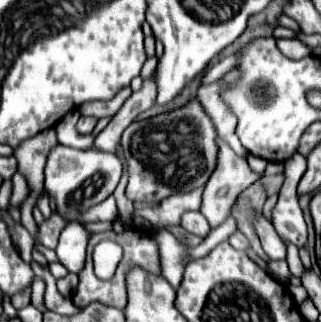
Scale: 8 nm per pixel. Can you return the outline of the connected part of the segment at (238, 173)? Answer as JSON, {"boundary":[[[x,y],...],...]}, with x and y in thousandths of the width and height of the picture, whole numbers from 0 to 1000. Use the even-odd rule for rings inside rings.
{"boundary":[[[682,432],[676,531],[664,531],[657,556],[645,562],[626,624],[626,661],[651,686],[657,711],[707,686],[745,599],[801,556],[813,556],[813,543],[776,525],[769,494],[732,481],[726,463]]]}

